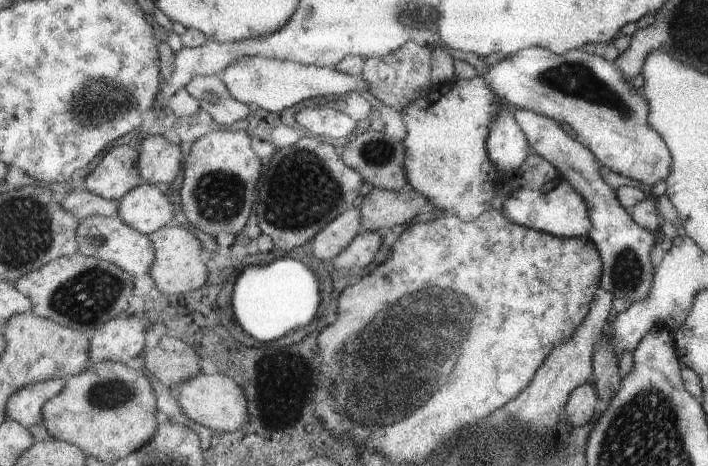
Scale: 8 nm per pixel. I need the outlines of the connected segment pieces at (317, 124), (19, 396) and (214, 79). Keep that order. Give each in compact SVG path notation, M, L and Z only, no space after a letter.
M311 106L301 108L296 114L295 120L306 128L313 136L330 138L347 138L357 130L357 122L343 111L325 106Z
M49 379L24 386L9 397L6 418L20 422L28 429L37 424L44 424L46 402L61 393L65 383L65 379Z
M219 75L196 76L186 89L200 102L203 113L218 126L231 126L235 122L241 122L254 109L233 98Z

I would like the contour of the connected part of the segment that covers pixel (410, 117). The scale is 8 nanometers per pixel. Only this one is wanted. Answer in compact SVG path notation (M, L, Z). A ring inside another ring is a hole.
M485 77L473 79L453 79L449 83L432 88L425 97L406 106L401 116L406 124L404 166L409 183L421 193L434 208L446 214L455 214L465 221L479 218L491 210L491 200L495 198L495 168L488 151L488 138L494 115L498 112L499 98L490 89Z

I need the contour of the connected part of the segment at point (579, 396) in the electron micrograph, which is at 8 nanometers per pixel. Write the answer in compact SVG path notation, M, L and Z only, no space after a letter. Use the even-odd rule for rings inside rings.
M590 382L574 388L567 400L563 421L569 422L569 426L585 426L590 422L589 419L595 416L593 405L596 398L596 392Z

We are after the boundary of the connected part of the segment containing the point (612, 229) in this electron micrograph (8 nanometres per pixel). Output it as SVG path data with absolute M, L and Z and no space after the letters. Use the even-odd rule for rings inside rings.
M519 108L512 115L523 131L528 146L549 162L557 175L563 177L585 203L590 220L590 229L586 236L595 245L602 262L600 287L630 303L642 301L649 294L654 272L649 254L651 248L659 242L660 235L645 230L628 215L628 211L616 199L614 190L601 180L598 158L595 158L587 146L569 137L555 120Z

